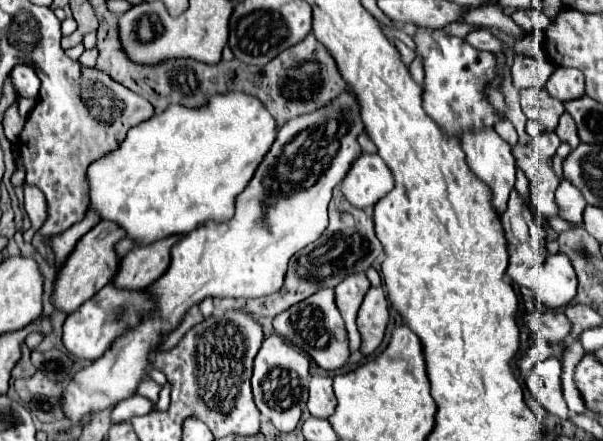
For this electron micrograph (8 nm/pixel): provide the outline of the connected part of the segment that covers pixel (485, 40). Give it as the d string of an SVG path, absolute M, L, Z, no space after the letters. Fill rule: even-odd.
M473 30L473 32L465 34L463 40L477 50L489 50L489 52L499 52L501 50L501 44L491 36L489 30Z

